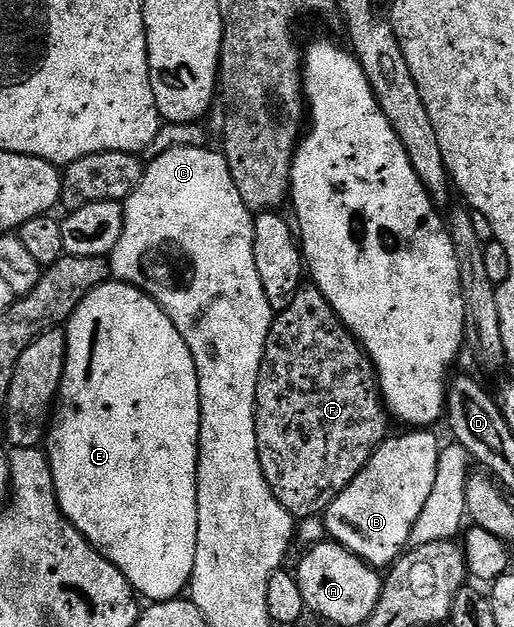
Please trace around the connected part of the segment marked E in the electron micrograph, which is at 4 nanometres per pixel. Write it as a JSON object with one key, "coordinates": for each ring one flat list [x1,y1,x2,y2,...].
{"coordinates":[[109,280,101,284,73,312,73,316,65,327,67,331,67,359,63,369,63,379,59,385,59,397,53,407,53,417,45,439,47,459,53,472,55,495,59,501,61,512,85,536,93,548,97,548,126,576,136,594,148,603,169,602,178,598,188,589,193,564,197,556,197,472,199,471,199,433,201,432,201,404,199,403,199,381,197,368,193,364,193,352,189,352,189,344,181,340,181,332,177,332,177,324,169,320,169,316,141,288,131,286,127,282]]}

